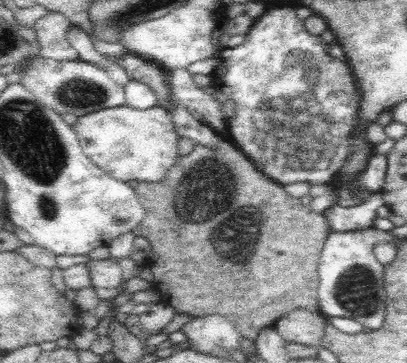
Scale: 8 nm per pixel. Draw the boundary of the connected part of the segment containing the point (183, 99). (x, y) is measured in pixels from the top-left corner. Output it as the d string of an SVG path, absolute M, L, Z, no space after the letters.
M174 68L171 71L171 93L173 100L178 101L181 107L185 107L191 113L196 111L202 113L202 122L217 135L222 135L231 140L228 132L228 122L217 100L198 88L194 83L193 75L187 68Z

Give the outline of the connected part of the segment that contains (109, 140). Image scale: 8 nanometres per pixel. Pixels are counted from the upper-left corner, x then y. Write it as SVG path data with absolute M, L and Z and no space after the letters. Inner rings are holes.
M126 104L115 108L104 108L91 114L78 117L72 126L84 154L100 169L116 176L118 180L138 182L162 181L168 170L179 157L178 141L180 136L173 124L171 112L160 106L147 110L137 110Z

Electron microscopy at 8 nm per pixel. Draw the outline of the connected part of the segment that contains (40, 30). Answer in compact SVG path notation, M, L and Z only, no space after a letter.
M48 12L44 18L40 18L34 29L36 39L41 45L39 55L54 60L79 60L80 54L68 39L68 29L71 22L60 12Z

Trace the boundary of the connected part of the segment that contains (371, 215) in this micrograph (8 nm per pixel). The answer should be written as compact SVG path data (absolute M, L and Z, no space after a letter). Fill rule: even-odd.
M378 192L360 205L344 207L336 204L326 208L322 215L334 232L358 232L364 228L372 228L374 218L378 218L376 209L384 204L384 198Z

